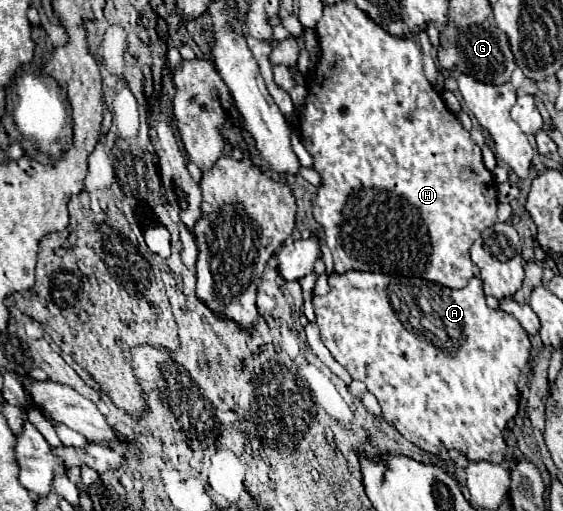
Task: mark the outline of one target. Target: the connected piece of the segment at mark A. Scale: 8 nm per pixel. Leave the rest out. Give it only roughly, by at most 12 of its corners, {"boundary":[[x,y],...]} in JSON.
{"boundary":[[347,271],[325,347],[429,453],[499,463],[527,331],[463,289]]}

